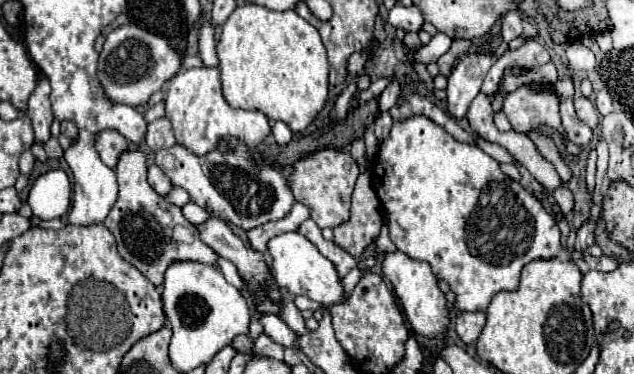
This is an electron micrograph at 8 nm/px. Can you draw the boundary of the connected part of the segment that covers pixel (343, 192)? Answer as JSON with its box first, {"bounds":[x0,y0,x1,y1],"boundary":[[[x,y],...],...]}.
{"bounds":[287,147,359,229],"boundary":[[[323,147],[311,155],[297,159],[291,165],[291,173],[289,173],[287,181],[293,191],[293,197],[309,209],[311,219],[321,229],[325,229],[325,227],[335,229],[337,225],[343,225],[345,221],[349,221],[351,193],[353,193],[357,175],[359,175],[357,161],[349,153],[345,153],[341,149],[333,149],[333,147]]]}

